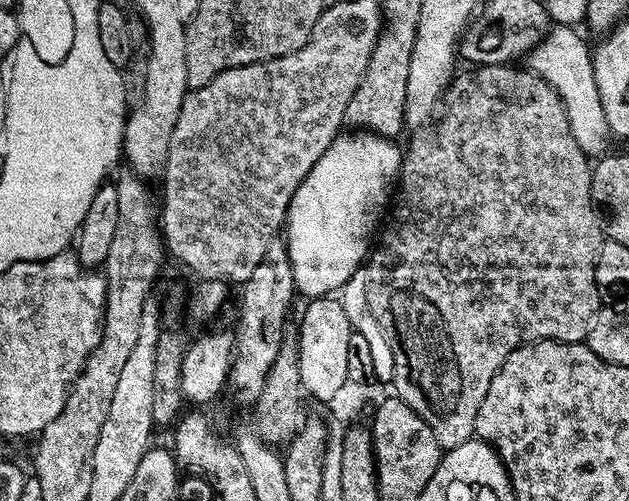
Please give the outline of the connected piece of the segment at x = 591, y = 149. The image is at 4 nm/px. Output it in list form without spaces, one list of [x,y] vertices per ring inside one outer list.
[[[563,25],[552,28],[547,37],[529,55],[529,68],[537,74],[553,91],[562,94],[565,87],[563,81],[575,81],[575,109],[574,105],[568,108],[567,118],[569,127],[573,131],[573,139],[577,139],[577,147],[587,153],[588,158],[598,159],[604,156],[604,147],[609,138],[607,120],[605,119],[605,107],[601,107],[601,95],[597,91],[597,79],[593,71],[592,46],[583,42],[583,37],[575,29]]]

